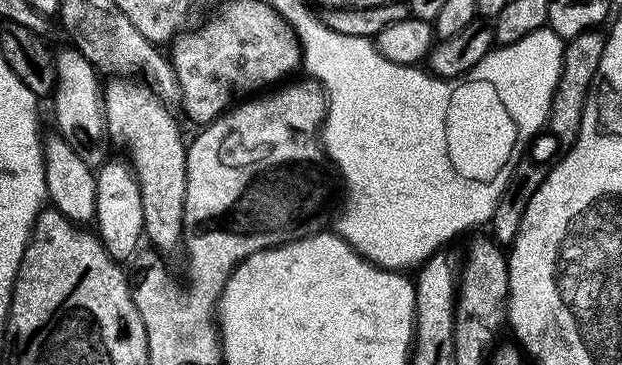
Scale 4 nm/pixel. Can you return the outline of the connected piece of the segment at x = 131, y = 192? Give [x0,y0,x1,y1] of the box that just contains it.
[94,160,144,261]

